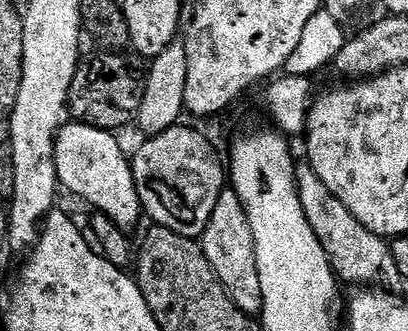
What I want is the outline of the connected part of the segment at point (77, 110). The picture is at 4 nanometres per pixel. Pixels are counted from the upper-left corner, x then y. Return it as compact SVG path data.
M100 52L97 58L92 58L77 66L76 75L72 81L72 87L68 93L68 110L71 117L77 122L84 122L87 126L93 126L99 130L120 132L123 126L128 126L137 121L142 108L142 96L144 95L144 80L146 66L139 57L131 56L124 52Z

